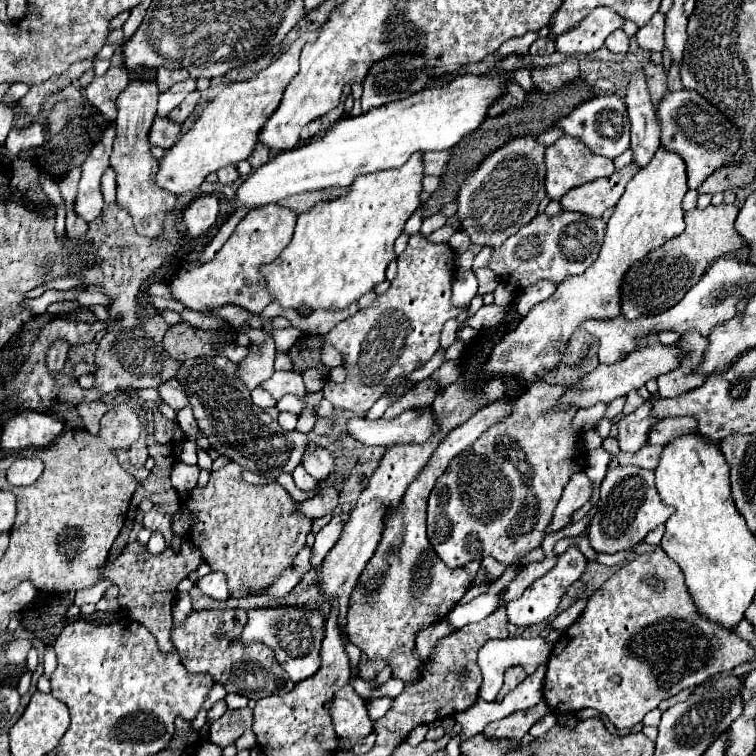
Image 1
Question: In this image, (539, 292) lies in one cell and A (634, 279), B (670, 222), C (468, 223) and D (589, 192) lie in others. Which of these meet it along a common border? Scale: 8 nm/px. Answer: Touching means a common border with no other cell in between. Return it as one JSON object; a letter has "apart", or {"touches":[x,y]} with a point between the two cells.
{"A":"apart","B":{"touches":[542,300]},"C":"apart","D":"apart"}

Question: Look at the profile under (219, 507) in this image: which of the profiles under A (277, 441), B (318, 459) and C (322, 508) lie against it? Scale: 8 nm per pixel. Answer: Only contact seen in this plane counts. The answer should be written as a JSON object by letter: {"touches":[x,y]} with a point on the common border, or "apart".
{"A":{"touches":[237,463]},"B":"apart","C":{"touches":[302,513]}}

